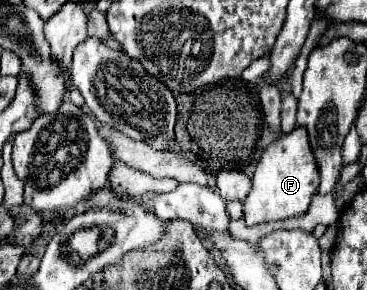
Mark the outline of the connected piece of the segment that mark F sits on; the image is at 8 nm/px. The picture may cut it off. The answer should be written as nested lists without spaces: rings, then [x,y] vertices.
[[[296,127],[292,133],[272,141],[260,155],[252,177],[252,189],[242,203],[244,223],[252,227],[306,213],[312,197],[318,191],[318,183],[320,183],[320,173],[312,157],[308,133],[304,127]]]

